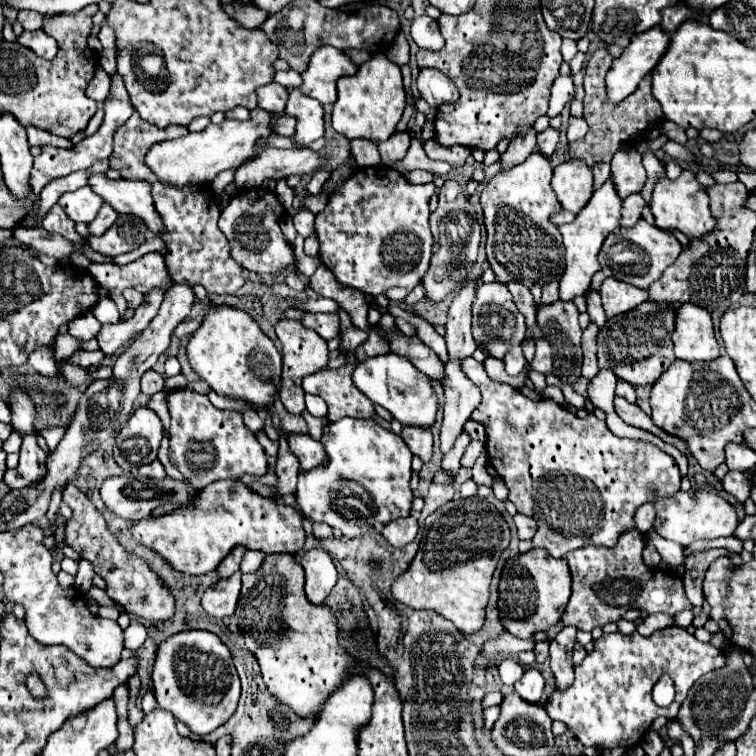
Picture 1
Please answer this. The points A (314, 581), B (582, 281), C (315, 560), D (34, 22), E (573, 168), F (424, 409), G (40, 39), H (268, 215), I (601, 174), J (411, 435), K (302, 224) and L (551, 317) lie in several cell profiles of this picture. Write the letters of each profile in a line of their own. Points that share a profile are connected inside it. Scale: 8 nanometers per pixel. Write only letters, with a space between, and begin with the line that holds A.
A C
B
D
E
F
G
H
I
J
K
L

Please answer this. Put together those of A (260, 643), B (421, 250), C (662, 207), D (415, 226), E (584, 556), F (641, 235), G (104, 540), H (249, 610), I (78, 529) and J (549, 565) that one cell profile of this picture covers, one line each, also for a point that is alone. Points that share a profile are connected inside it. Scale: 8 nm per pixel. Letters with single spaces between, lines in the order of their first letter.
A H
B D
C
E
F
G I
J

